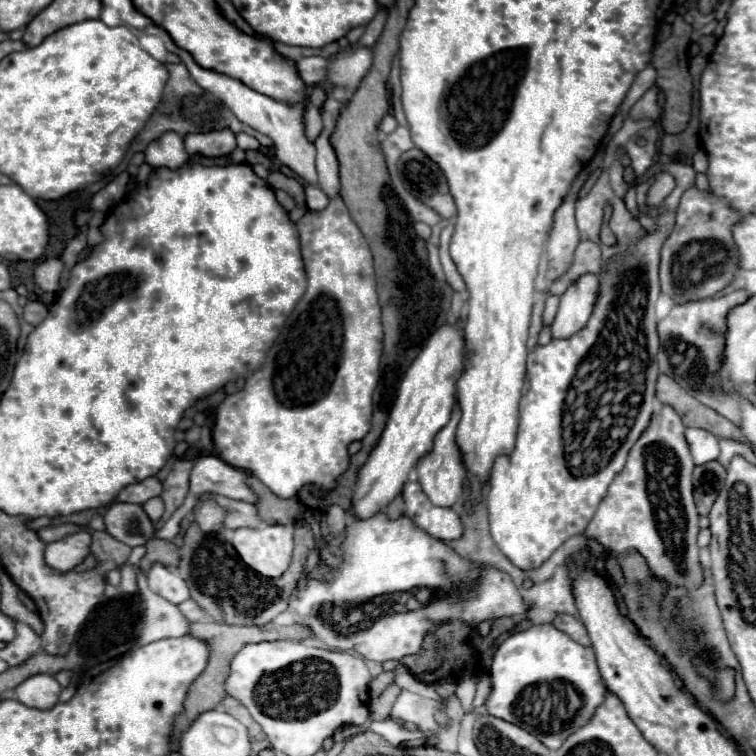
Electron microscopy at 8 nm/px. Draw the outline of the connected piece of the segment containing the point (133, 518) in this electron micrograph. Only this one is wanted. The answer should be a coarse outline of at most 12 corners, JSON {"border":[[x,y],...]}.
{"border":[[113,503],[105,513],[109,535],[129,547],[155,531],[143,507]]}

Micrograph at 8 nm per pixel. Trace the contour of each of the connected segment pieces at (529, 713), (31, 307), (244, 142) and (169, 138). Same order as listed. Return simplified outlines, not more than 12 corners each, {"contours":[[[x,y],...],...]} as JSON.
{"contours":[[[551,623],[493,655],[487,713],[549,749],[607,687]],[[29,301],[23,319],[39,325],[47,317],[47,307],[39,301]],[[246,133],[236,135],[237,147],[258,150],[259,142]],[[173,131],[149,143],[145,161],[179,169],[189,161],[183,137]]]}

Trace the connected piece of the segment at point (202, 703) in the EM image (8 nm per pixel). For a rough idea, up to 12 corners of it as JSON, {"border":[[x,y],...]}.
{"border":[[193,623],[211,647],[203,675],[175,717],[171,749],[189,725],[225,699],[231,659],[249,643],[307,639],[303,625]]}

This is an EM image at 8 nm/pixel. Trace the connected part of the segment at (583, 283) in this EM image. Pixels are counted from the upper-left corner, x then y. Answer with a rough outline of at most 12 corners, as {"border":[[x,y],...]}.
{"border":[[585,273],[561,295],[553,337],[579,331],[591,317],[597,275]]}

